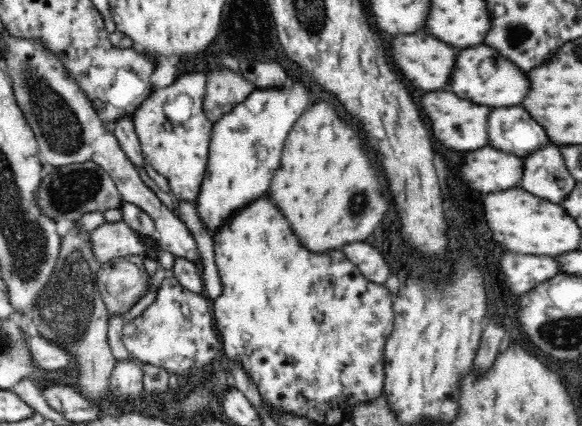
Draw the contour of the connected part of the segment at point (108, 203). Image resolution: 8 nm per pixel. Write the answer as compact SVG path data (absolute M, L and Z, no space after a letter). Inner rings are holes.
M92 161L57 166L53 172L44 172L34 197L43 216L52 219L56 224L62 219L73 224L78 223L82 215L116 208L122 199L112 177Z

